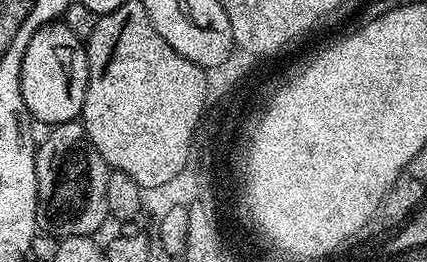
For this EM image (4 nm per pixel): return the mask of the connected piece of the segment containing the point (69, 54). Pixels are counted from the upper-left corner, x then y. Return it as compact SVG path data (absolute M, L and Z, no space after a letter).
M50 23L35 31L21 64L23 103L27 103L27 111L34 121L52 127L78 120L88 82L89 57L85 45L67 31L64 23Z

